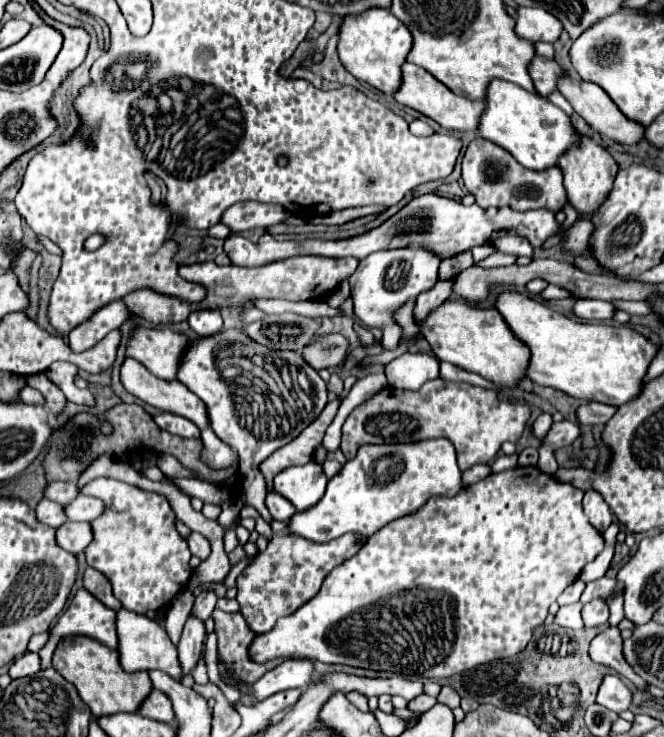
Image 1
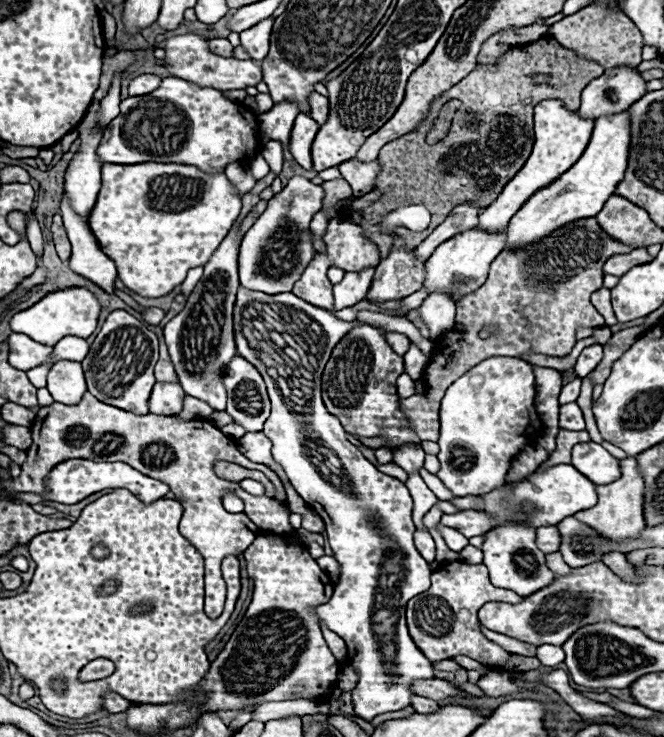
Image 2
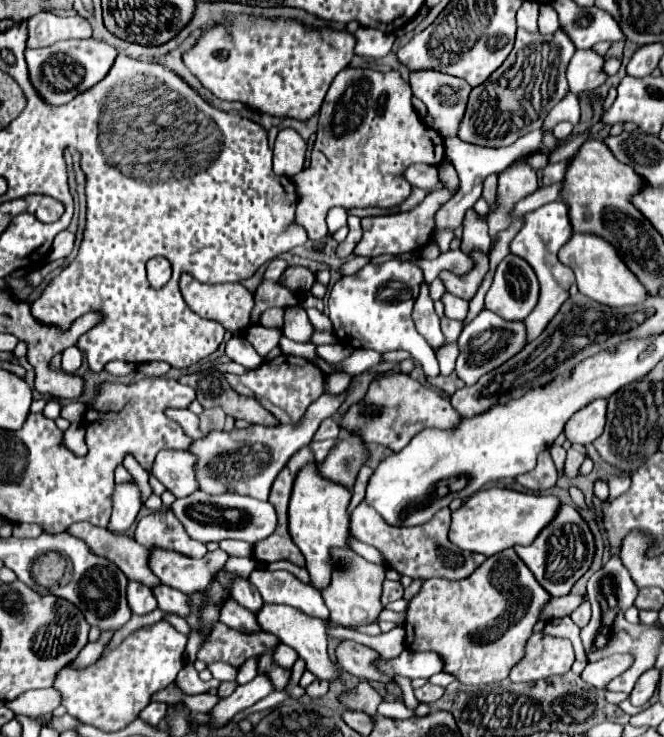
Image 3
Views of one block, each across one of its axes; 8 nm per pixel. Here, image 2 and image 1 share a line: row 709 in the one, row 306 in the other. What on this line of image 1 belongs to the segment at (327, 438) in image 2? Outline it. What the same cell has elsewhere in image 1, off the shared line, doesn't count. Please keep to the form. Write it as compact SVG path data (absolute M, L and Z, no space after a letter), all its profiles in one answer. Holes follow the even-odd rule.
M384 250L374 252L358 264L358 270L350 276L350 290L354 300L354 316L370 328L382 330L382 344L386 350L398 346L400 340L400 324L394 314L418 294L430 290L438 282L438 266L440 260L436 254L426 250Z

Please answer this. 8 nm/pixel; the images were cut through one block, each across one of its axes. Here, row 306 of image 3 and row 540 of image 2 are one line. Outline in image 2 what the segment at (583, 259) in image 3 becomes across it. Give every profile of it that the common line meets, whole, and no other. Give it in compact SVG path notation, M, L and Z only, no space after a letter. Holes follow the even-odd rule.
M632 456L622 458L620 460L620 472L622 472L622 476L618 480L614 480L612 484L596 486L598 504L594 508L588 508L588 510L574 514L574 518L578 518L580 522L586 522L588 526L594 526L594 530L598 530L602 536L606 536L614 542L622 542L622 538L638 538L640 530L646 528L646 520L644 520L644 478L638 470L636 458L632 458Z

